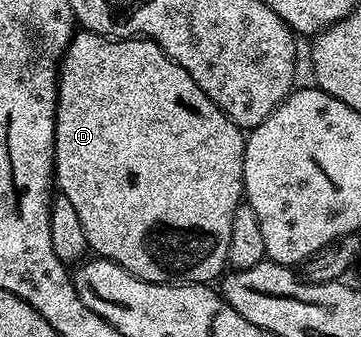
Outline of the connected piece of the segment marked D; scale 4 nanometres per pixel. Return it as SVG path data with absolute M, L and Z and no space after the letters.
M78 30L57 77L57 120L55 121L55 145L53 146L53 170L55 183L60 194L71 201L79 222L87 233L90 252L94 256L110 259L115 265L127 269L135 277L148 283L203 283L212 284L226 270L231 245L231 223L235 209L242 206L245 194L243 161L247 135L213 104L211 97L191 81L191 73L183 69L152 39L134 37L131 39L111 39L97 35L94 31Z

